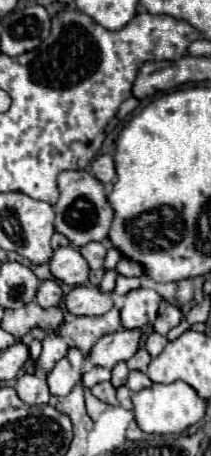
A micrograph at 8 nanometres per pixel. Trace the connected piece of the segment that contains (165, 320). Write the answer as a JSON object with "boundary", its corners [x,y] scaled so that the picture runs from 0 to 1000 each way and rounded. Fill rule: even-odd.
{"boundary":[[[787,667],[787,671],[768,675],[768,684],[749,689],[749,702],[720,711],[720,724],[758,728],[768,737],[787,737],[825,715],[853,711],[863,697],[872,697],[872,689],[863,689],[863,680],[853,680],[844,671]]]}

